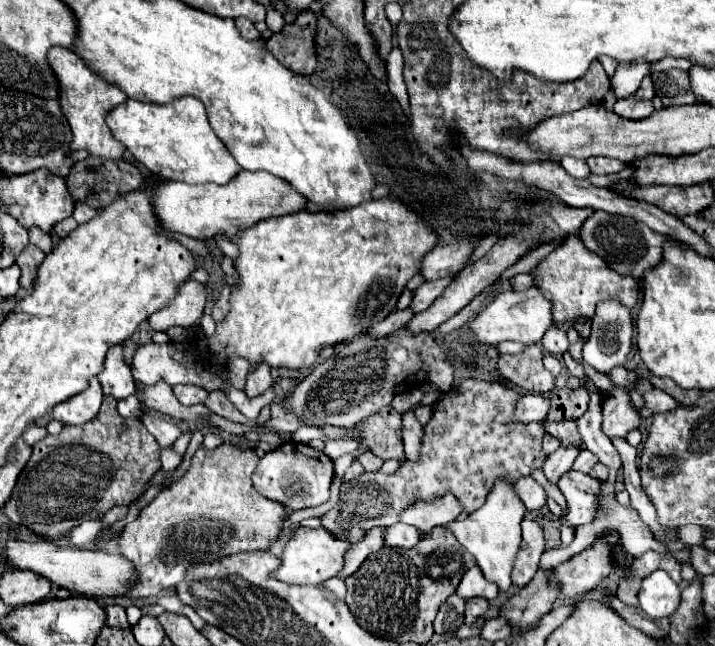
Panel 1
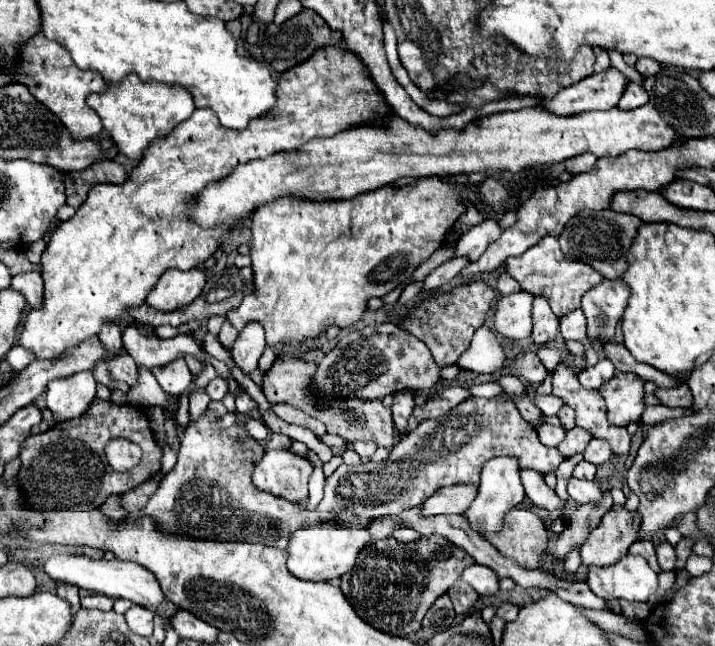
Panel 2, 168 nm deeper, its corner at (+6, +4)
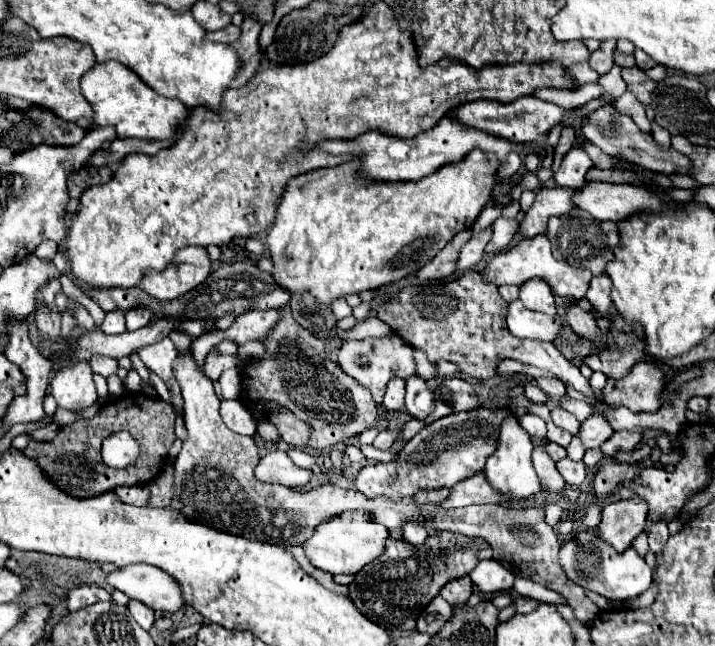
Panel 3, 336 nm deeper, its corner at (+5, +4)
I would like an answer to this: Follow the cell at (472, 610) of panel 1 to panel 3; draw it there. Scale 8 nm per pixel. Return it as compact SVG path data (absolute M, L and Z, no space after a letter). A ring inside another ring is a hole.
M461 576L461 578L457 578L457 580L451 580L451 582L445 584L445 588L441 590L441 596L443 596L449 604L453 604L453 606L465 604L471 594L473 594L473 584L471 584L471 578L469 578L469 576Z

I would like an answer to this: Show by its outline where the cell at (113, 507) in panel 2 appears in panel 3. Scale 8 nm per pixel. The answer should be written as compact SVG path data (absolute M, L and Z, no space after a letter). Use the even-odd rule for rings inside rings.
M121 486L115 490L121 502L131 504L131 506L147 506L149 498L149 488L147 486Z

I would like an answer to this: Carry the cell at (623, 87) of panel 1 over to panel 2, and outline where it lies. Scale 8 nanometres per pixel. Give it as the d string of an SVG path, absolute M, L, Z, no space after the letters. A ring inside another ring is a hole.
M610 68L606 72L592 74L568 88L562 88L552 100L544 100L540 106L548 108L548 112L556 112L556 116L610 110L618 104L624 88L626 76L616 68Z

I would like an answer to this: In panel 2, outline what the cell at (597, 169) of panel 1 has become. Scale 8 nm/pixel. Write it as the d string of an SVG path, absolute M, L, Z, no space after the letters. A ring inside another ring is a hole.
M588 154L576 156L576 158L568 160L568 162L564 162L564 164L566 164L566 172L570 172L570 174L588 172L588 170L590 170L590 168L596 164L596 160L598 160L598 158L594 158L594 156L588 156Z

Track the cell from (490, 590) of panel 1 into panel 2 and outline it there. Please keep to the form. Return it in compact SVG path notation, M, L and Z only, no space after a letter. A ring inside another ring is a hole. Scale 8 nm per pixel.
M472 564L462 572L462 580L468 582L478 594L482 596L494 596L498 592L498 574L494 570L490 570L488 566L480 566L480 564Z

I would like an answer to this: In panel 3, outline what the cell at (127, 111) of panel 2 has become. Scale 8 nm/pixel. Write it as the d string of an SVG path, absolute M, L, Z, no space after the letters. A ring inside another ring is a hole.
M117 62L93 66L81 78L81 92L95 112L95 122L99 126L113 126L117 130L117 138L171 140L189 116L189 108L185 108L181 100L153 92L153 88L149 88L133 70Z

